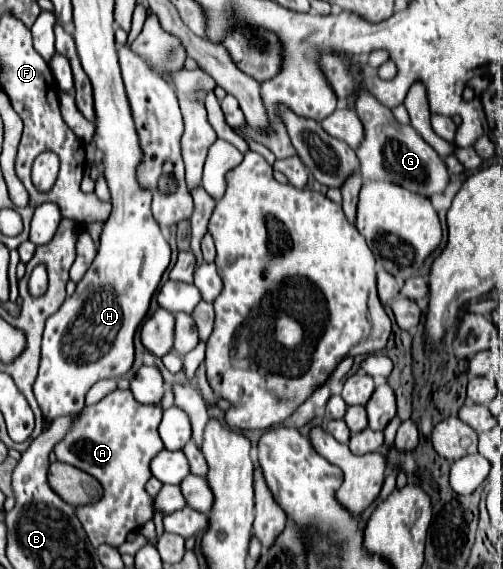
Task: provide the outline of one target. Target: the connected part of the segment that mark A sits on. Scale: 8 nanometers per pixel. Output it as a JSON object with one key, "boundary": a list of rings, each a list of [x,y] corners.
{"boundary":[[[113,390],[95,406],[85,406],[73,418],[69,434],[53,448],[57,460],[91,474],[103,486],[103,498],[95,504],[75,506],[77,520],[87,530],[93,548],[101,544],[117,548],[129,532],[137,532],[139,526],[153,518],[153,498],[145,492],[145,482],[151,478],[149,462],[163,450],[157,432],[161,414],[157,406],[139,404],[131,390]]]}

